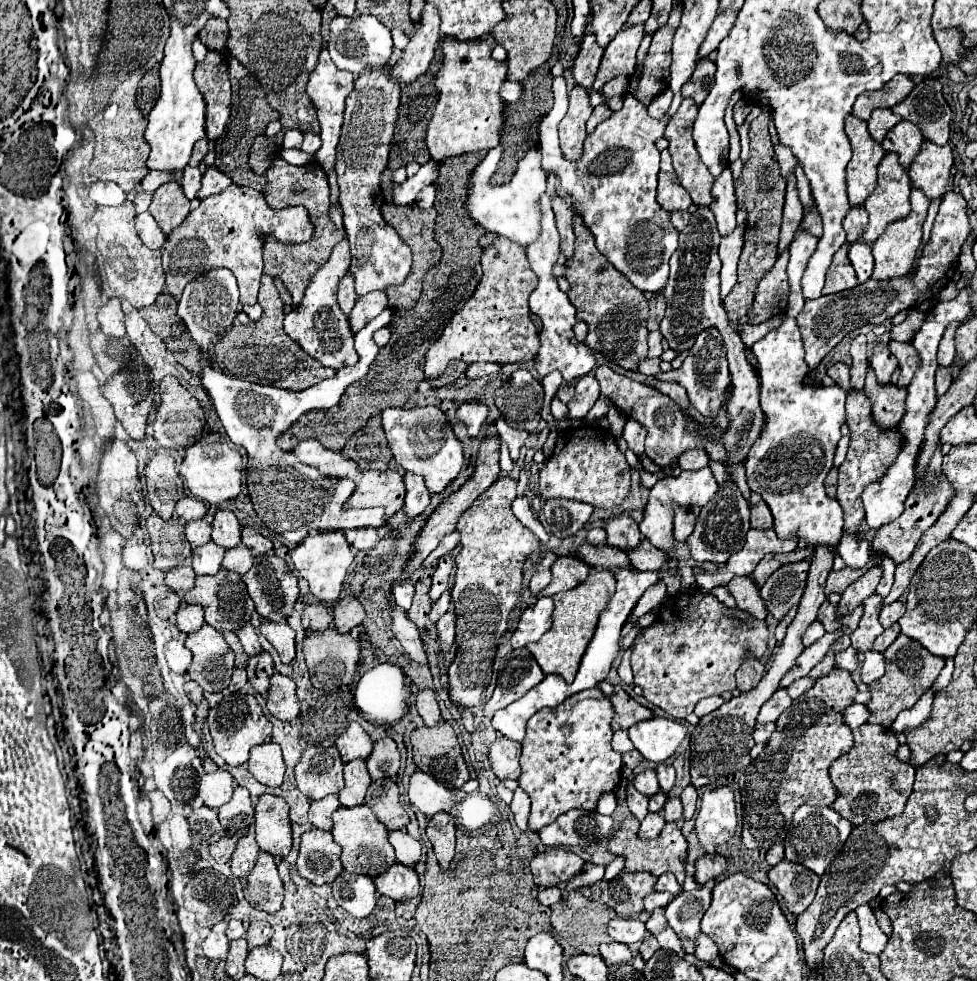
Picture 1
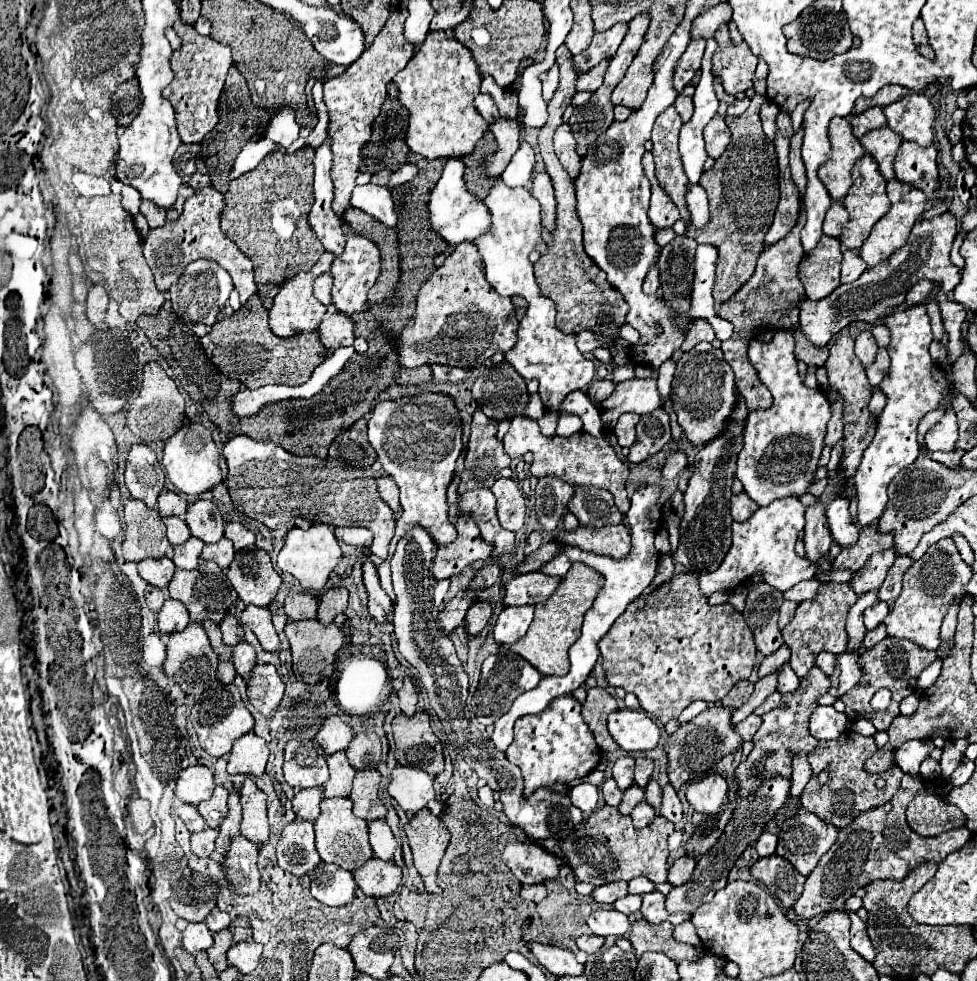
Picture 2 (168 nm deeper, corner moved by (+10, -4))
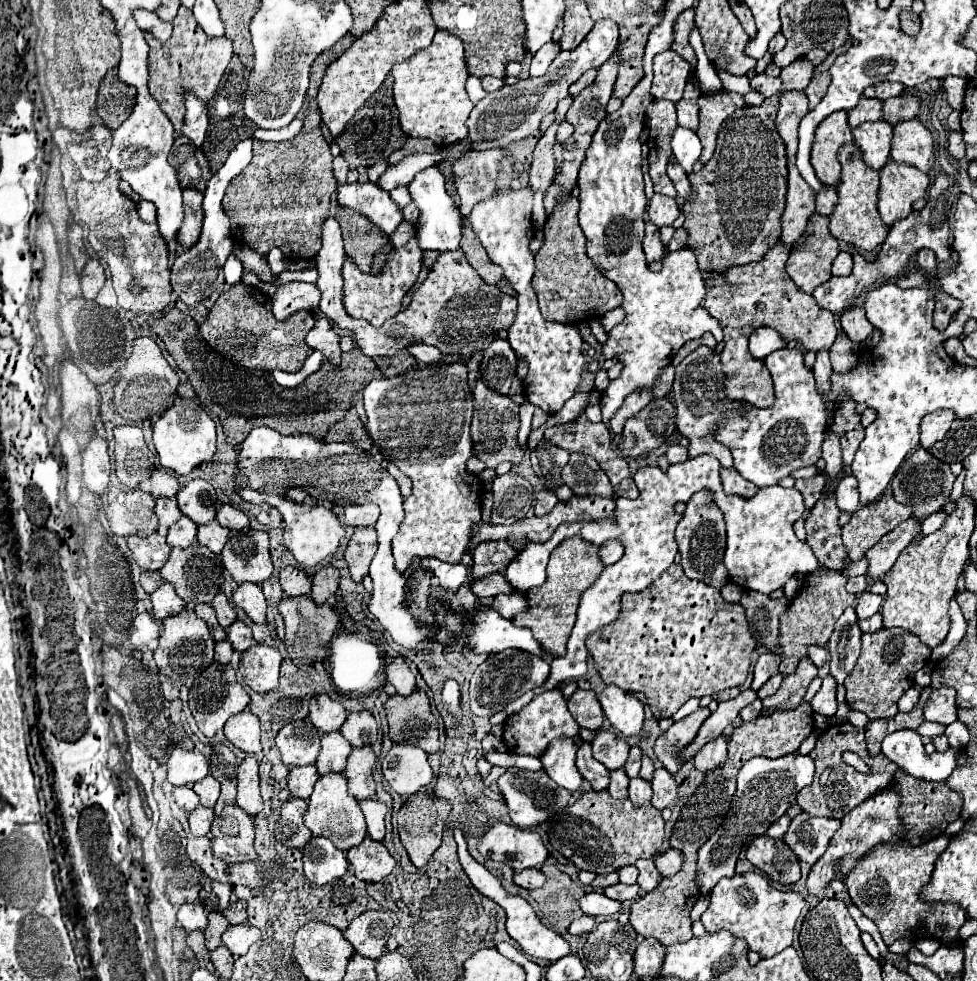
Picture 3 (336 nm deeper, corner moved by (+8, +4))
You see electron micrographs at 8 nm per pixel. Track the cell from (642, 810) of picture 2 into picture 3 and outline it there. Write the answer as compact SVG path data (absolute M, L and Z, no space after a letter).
M634 777L630 779L630 785L628 785L628 797L632 799L632 803L648 803L650 797L652 797L652 789L650 789L650 783L644 781L642 777Z

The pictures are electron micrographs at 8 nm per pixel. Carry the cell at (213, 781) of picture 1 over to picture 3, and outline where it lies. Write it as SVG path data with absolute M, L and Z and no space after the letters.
M174 745L168 757L168 781L172 785L194 785L210 773L210 763L196 751L186 751Z

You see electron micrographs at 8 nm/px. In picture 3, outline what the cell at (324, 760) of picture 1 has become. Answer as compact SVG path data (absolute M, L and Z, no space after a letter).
M300 721L286 723L276 735L276 747L282 753L282 761L288 767L314 765L320 753L320 741L300 741Z

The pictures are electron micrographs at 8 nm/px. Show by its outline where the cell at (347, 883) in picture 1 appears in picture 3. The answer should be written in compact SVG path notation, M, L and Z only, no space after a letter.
M324 837L310 839L310 843L302 849L302 861L304 875L316 885L338 881L348 869L346 855L338 847L334 847L330 839Z

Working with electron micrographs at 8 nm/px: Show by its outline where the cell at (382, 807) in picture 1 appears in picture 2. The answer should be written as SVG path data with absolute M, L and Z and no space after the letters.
M358 771L354 777L350 799L354 803L354 815L372 823L374 819L386 819L388 809L378 797L380 789L380 773L378 771Z

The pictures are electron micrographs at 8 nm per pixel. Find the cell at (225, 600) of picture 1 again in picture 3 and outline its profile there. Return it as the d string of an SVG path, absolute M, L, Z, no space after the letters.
M192 543L192 547L186 547L186 549L174 547L166 565L160 569L160 575L164 581L174 585L176 593L192 609L196 603L210 603L216 597L216 593L222 589L222 583L224 583L222 571L224 571L224 567L222 567L220 555L208 551L208 547L204 547L200 543Z

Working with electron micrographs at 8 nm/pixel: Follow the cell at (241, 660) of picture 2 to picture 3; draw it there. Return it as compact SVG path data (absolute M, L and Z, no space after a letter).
M236 619L228 629L226 629L226 635L228 635L228 641L232 643L232 647L238 651L238 653L244 653L250 645L254 645L254 637L252 637L252 631L250 627Z

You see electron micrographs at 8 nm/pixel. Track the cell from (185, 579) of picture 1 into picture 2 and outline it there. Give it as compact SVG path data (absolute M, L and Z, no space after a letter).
M164 557L164 559L144 559L138 563L138 571L140 571L140 577L158 587L158 589L164 589L170 585L170 579L174 577L174 571L176 571L176 565Z

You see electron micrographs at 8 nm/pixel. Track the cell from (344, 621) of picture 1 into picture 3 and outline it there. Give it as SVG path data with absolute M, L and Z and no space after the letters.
M326 565L326 567L320 567L316 571L316 575L312 577L312 589L310 589L310 597L316 601L316 603L326 603L338 589L338 583L340 583L340 573L336 567L332 565Z

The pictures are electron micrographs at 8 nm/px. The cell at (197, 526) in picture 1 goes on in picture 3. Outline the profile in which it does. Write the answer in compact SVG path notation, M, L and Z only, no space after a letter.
M156 497L156 505L154 505L154 513L158 517L158 525L162 529L168 529L172 523L176 523L180 519L180 511L174 499L168 497Z

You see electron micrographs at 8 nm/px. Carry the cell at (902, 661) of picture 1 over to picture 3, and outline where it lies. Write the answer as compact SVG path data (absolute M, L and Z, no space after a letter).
M880 629L862 633L862 653L856 667L844 681L846 703L870 719L892 719L898 713L898 699L914 685L914 673L930 659L932 649L926 647L916 635L904 629Z

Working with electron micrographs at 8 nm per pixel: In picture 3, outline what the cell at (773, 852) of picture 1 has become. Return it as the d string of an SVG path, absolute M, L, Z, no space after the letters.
M782 815L776 823L772 823L772 827L768 827L768 837L780 839L780 837L786 833L788 825L790 825L790 817L788 817L788 815Z

